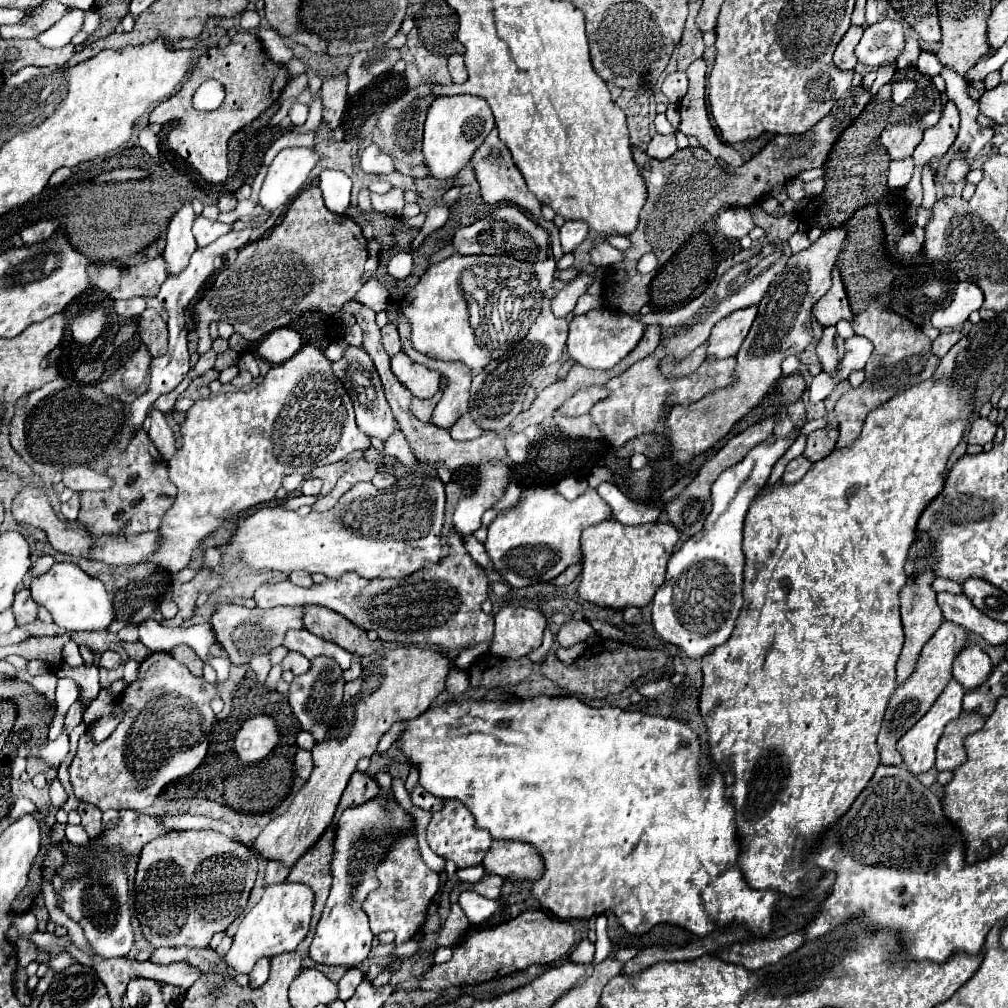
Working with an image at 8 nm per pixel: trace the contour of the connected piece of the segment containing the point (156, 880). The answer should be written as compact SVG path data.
M181 831L181 835L159 837L141 851L135 873L135 913L141 931L153 949L209 945L211 937L225 931L245 909L257 877L257 855L239 841L215 831Z

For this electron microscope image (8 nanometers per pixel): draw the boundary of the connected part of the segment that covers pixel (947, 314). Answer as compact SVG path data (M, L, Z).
M959 283L955 297L949 307L937 309L931 315L931 325L941 329L955 329L961 327L967 317L983 305L983 293L975 283Z

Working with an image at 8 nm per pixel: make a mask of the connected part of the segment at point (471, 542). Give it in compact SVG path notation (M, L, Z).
M467 535L467 537L463 537L463 545L465 545L465 549L467 549L467 553L481 565L481 567L485 567L485 569L491 569L489 567L489 557L487 557L487 553L485 553L485 549L483 549L483 545L473 537L473 535Z

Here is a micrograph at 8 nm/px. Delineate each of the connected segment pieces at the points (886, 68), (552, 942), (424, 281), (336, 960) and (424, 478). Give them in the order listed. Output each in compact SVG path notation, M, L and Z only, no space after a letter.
M896 63L882 65L877 69L877 78L870 88L872 93L872 99L875 97L875 95L883 85L892 81L896 69L897 69Z
M531 909L497 927L467 933L465 939L453 947L453 959L445 965L435 965L421 979L421 987L445 989L451 985L461 985L461 981L483 983L493 977L503 977L513 971L527 969L529 965L545 965L557 961L571 949L571 945L573 945L573 925L569 921L557 919L539 909Z
M451 255L437 265L431 265L403 301L403 311L413 329L413 349L431 359L465 363L471 371L483 369L489 361L509 351L513 343L525 339L529 327L537 321L537 315L541 315L541 301L553 287L555 268L553 256L541 263L525 263L507 255Z
M393 789L371 799L371 803L361 803L361 807L347 807L341 813L333 839L333 885L309 949L315 963L357 967L369 955L373 933L369 929L369 917L363 911L363 901L379 887L377 867L381 859L385 859L389 847L393 847L393 843L403 837L417 839L419 831L413 813L399 805L399 801L393 797Z
M413 473L397 479L389 489L377 489L373 483L357 483L347 491L339 503L325 511L311 511L299 517L295 511L285 511L283 507L263 507L255 515L239 523L239 531L229 539L225 565L243 561L257 571L295 571L303 569L309 573L323 573L337 579L345 573L357 573L365 579L403 579L413 575L427 563L441 561L441 527L445 517L445 491L437 477L425 473Z

